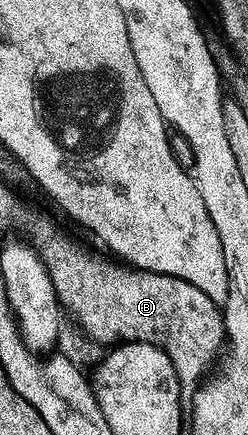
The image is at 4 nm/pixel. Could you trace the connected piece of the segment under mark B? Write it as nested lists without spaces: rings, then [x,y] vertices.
[[[48,217],[34,218],[28,225],[28,237],[31,248],[40,256],[50,275],[50,283],[54,283],[54,291],[61,306],[66,310],[67,316],[69,313],[73,317],[71,320],[74,325],[84,333],[88,341],[105,347],[125,341],[141,341],[166,351],[178,375],[181,402],[191,402],[192,396],[202,384],[204,368],[208,364],[211,366],[221,356],[226,345],[221,306],[216,305],[210,299],[210,295],[206,295],[206,291],[194,287],[194,283],[186,283],[186,279],[178,279],[165,273],[151,273],[121,263],[111,256],[108,258],[100,253],[91,253],[86,246],[79,245],[66,230],[59,229]]]

